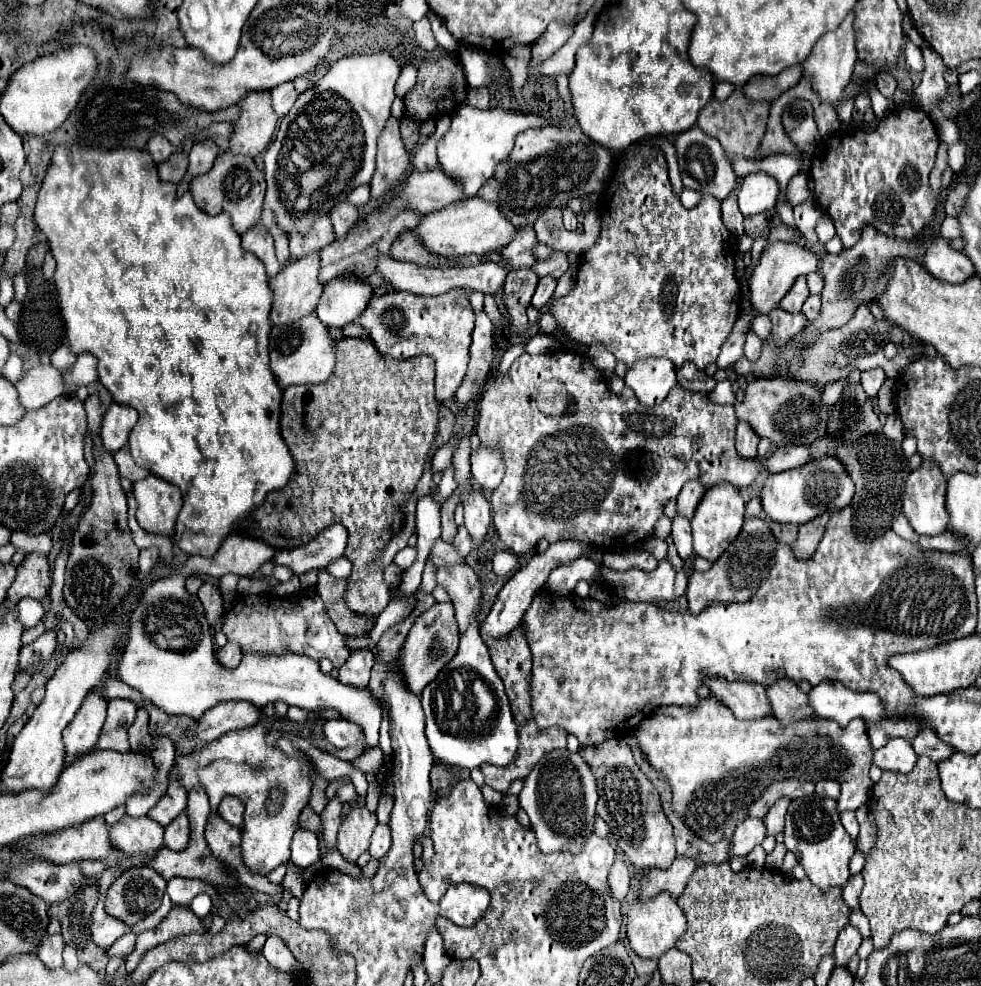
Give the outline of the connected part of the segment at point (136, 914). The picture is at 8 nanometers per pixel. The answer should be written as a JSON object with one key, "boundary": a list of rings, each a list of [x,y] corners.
{"boundary":[[[135,866],[125,870],[107,890],[105,912],[137,924],[161,906],[167,880],[147,866]]]}

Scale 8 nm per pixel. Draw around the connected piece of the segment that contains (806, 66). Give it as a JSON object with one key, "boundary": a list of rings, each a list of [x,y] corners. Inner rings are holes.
{"boundary":[[[853,12],[841,22],[841,26],[833,32],[827,32],[815,46],[813,52],[801,62],[803,78],[807,78],[813,86],[813,90],[819,94],[819,98],[831,106],[835,106],[843,98],[845,86],[851,82],[851,72],[857,62],[857,50],[855,50],[855,32],[853,32]]]}

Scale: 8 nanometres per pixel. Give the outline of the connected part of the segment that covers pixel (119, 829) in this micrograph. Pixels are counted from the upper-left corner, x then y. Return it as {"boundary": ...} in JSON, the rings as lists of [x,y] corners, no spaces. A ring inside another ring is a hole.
{"boundary":[[[125,816],[115,826],[109,826],[109,842],[121,848],[127,856],[149,858],[165,846],[163,826],[147,816]]]}

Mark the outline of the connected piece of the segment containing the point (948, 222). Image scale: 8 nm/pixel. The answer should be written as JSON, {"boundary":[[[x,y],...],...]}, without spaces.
{"boundary":[[[945,218],[943,224],[941,224],[941,236],[947,238],[947,240],[955,240],[955,238],[961,238],[961,224],[957,218]]]}

